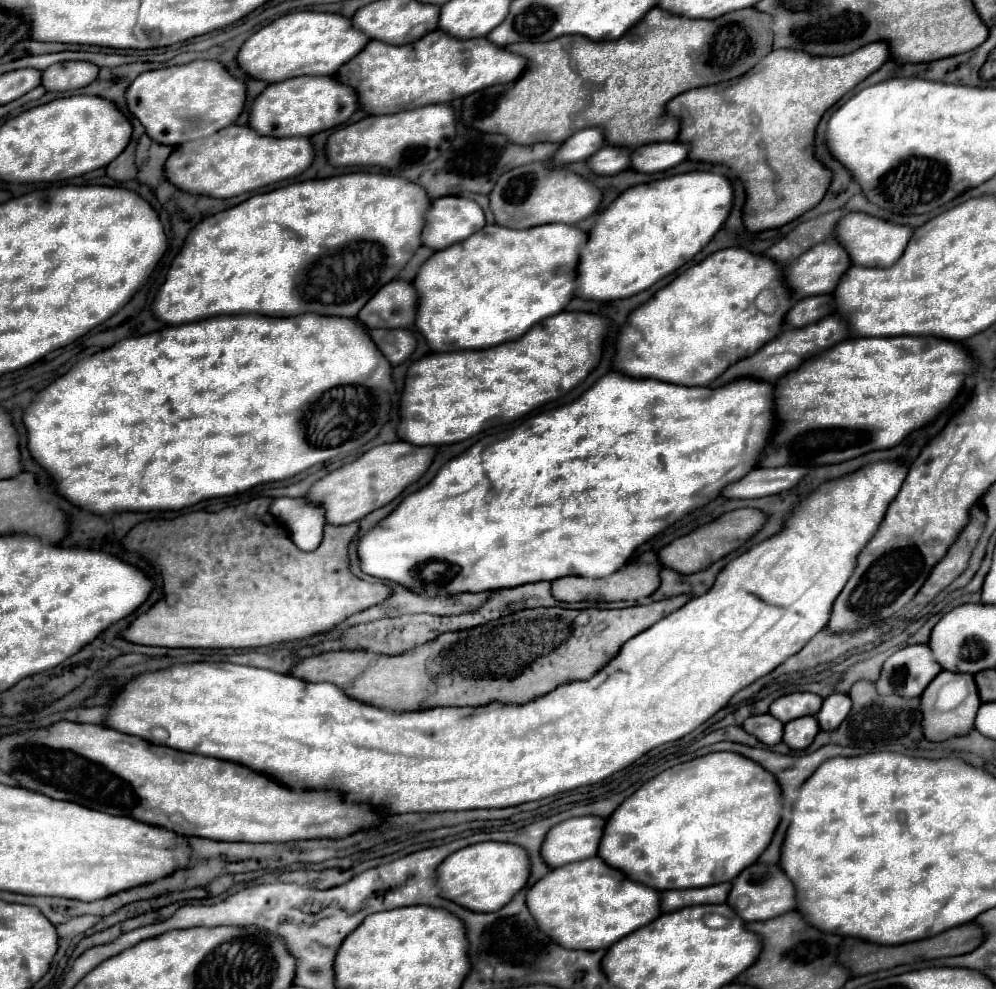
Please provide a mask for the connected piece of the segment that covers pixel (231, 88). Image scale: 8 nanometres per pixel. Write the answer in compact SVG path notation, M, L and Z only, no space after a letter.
M192 61L180 67L148 71L138 75L126 91L126 103L130 113L144 125L146 135L160 145L182 145L190 139L200 139L232 125L244 109L244 99L246 99L244 83L232 77L218 61Z

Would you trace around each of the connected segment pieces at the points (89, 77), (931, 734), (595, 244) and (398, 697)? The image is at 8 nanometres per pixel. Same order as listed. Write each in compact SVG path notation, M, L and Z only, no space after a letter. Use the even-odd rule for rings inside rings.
M84 61L56 63L42 73L42 87L54 93L74 91L92 83L96 75L98 75L98 67L92 63L84 63Z
M940 671L932 683L926 687L922 693L920 701L920 711L922 711L922 733L928 741L946 741L952 737L964 737L970 733L974 727L974 717L980 707L980 697L974 685L972 675L962 675L962 673L952 673L952 671ZM952 681L964 681L968 695L966 699L950 709L950 711L938 711L936 709L936 697L942 685L952 683Z
M692 171L642 183L620 193L594 217L576 267L576 297L626 299L680 269L724 225L732 207L730 181L712 171Z
M676 595L670 599L662 599L650 605L636 605L628 609L562 609L562 607L538 607L538 609L522 609L510 613L506 617L488 621L484 625L476 625L472 629L462 631L446 631L436 639L404 651L400 655L378 655L372 651L326 651L320 655L312 655L300 659L290 675L308 683L332 683L344 691L346 697L356 699L366 705L374 705L378 709L386 709L392 713L404 711L422 711L432 707L482 707L492 701L524 705L532 699L538 699L558 685L582 681L594 677L600 669L604 669L622 649L622 645L646 631L650 625L680 609L688 603L690 595Z

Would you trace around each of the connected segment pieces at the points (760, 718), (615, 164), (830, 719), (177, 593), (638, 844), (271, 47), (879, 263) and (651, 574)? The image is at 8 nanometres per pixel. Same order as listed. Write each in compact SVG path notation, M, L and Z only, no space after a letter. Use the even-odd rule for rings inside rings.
M752 715L742 723L742 729L750 735L754 735L760 743L772 747L782 741L784 723L778 723L772 715Z
M602 147L594 155L586 159L588 169L594 175L616 175L620 171L626 171L630 165L630 151L622 147Z
M830 695L824 699L824 705L820 713L816 715L816 721L822 731L834 731L840 727L842 719L850 713L850 697L848 695Z
M260 497L218 513L192 511L172 521L146 521L136 525L124 539L126 551L138 551L162 575L164 599L156 601L146 613L138 615L122 637L130 643L160 647L204 647L204 649L244 649L282 641L304 639L338 625L346 617L382 603L390 589L368 583L348 571L346 549L358 523L342 527L326 527L324 541L312 553L302 553L286 535L286 529L268 513L272 499Z
M710 753L670 767L634 791L606 821L598 857L620 869L628 879L656 891L694 889L732 881L768 847L780 823L778 783L758 767L734 753Z
M296 11L256 31L236 53L244 73L266 83L278 83L302 75L334 75L342 63L360 53L370 39L356 31L350 19L336 13Z
M846 213L842 219L838 219L838 225L834 227L834 239L846 249L850 255L852 265L864 265L864 267L890 267L906 249L906 243L912 235L912 227L906 225L894 225L876 217L870 217L866 213Z
M652 555L652 561L644 561L644 559L632 559L630 563L626 563L622 569L614 571L608 577L602 579L586 579L586 577L562 577L552 581L552 595L558 601L638 601L642 597L652 595L658 585L660 585L660 565L658 559Z

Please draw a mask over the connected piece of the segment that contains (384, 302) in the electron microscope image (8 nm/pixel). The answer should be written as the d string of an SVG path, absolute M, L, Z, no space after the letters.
M390 281L360 311L358 321L366 327L410 327L416 311L416 289L406 281Z

